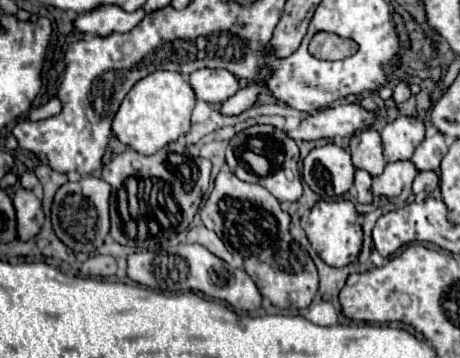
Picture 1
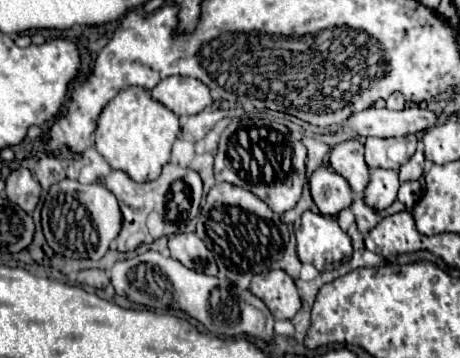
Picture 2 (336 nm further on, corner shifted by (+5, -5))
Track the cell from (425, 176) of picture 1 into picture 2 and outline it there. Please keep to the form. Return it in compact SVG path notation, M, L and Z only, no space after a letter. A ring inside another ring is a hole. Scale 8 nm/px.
M403 182L399 188L399 202L403 202L407 206L407 210L411 210L417 200L421 196L421 184L419 182Z

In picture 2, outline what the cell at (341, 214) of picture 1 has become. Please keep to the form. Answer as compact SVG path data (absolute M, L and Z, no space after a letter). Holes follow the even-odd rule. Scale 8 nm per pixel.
M305 212L297 236L297 256L313 264L319 272L345 262L353 254L351 238L343 232L333 216Z

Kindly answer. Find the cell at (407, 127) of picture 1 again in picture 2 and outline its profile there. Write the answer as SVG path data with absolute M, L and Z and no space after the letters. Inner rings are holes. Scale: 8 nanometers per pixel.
M415 134L399 138L367 138L365 142L365 162L369 168L389 168L399 170L409 156L413 156L417 146Z

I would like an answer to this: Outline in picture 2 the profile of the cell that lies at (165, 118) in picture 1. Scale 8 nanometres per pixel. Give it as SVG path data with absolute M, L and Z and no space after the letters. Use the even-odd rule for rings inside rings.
M139 86L123 88L101 112L95 130L95 148L111 164L125 170L137 182L155 180L169 162L171 146L179 136L179 118L165 104L157 102L149 90Z

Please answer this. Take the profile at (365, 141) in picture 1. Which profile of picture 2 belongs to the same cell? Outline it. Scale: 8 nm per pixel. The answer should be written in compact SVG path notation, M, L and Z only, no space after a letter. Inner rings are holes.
M345 140L331 150L331 168L341 174L355 194L361 194L369 184L369 166L363 158L363 142Z

